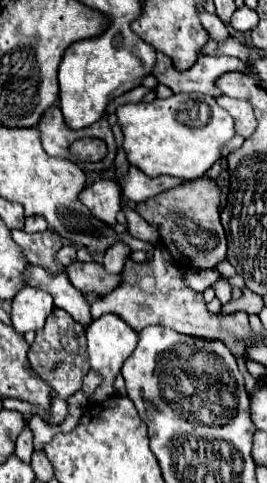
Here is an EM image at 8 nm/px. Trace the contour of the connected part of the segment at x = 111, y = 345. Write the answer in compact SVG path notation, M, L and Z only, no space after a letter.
M103 314L87 328L87 354L91 368L103 376L105 386L113 386L123 362L135 350L137 332L115 314Z

